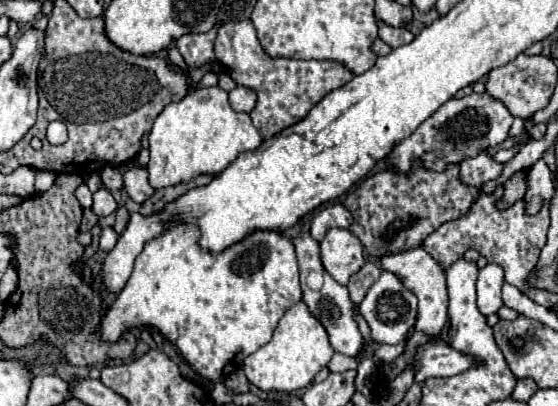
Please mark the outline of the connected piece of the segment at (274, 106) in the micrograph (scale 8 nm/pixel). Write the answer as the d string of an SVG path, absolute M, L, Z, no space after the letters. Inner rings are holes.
M251 20L227 22L219 28L215 38L215 58L227 68L235 78L237 86L247 86L257 92L257 106L251 112L253 126L259 130L263 140L277 136L281 130L293 126L305 114L321 102L329 92L347 84L353 74L337 62L317 62L317 60L289 60L289 58L269 58L255 36Z

